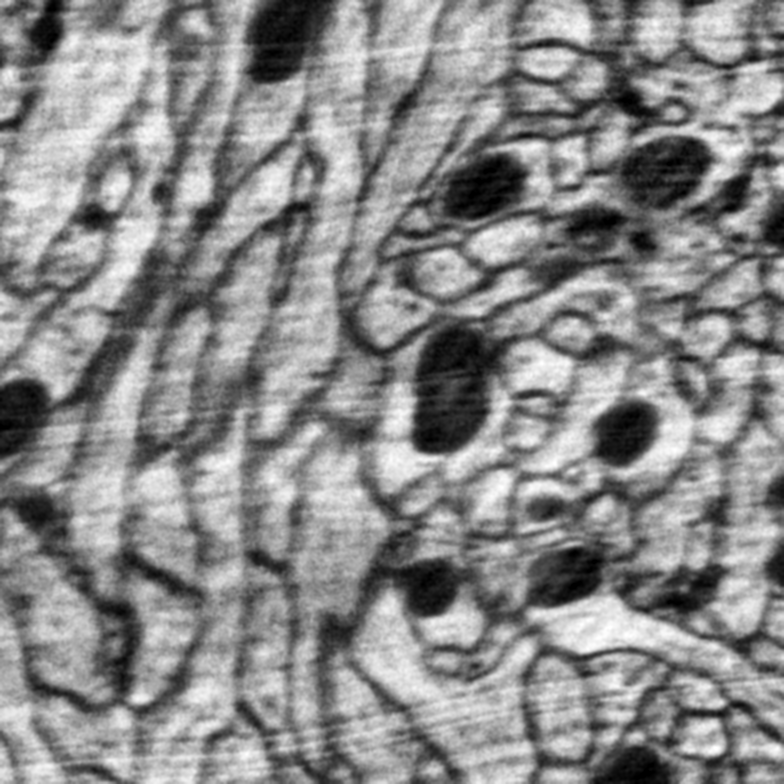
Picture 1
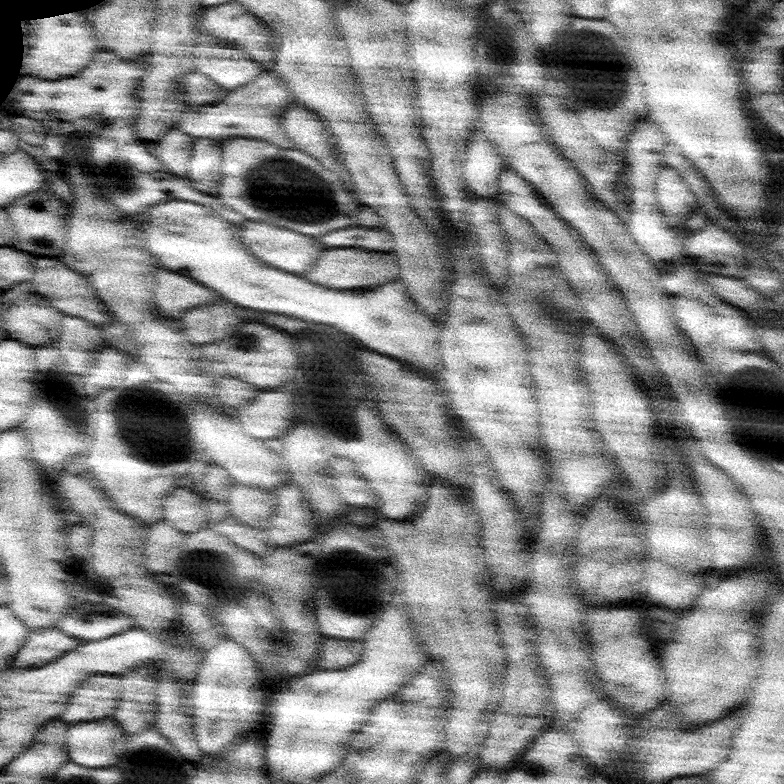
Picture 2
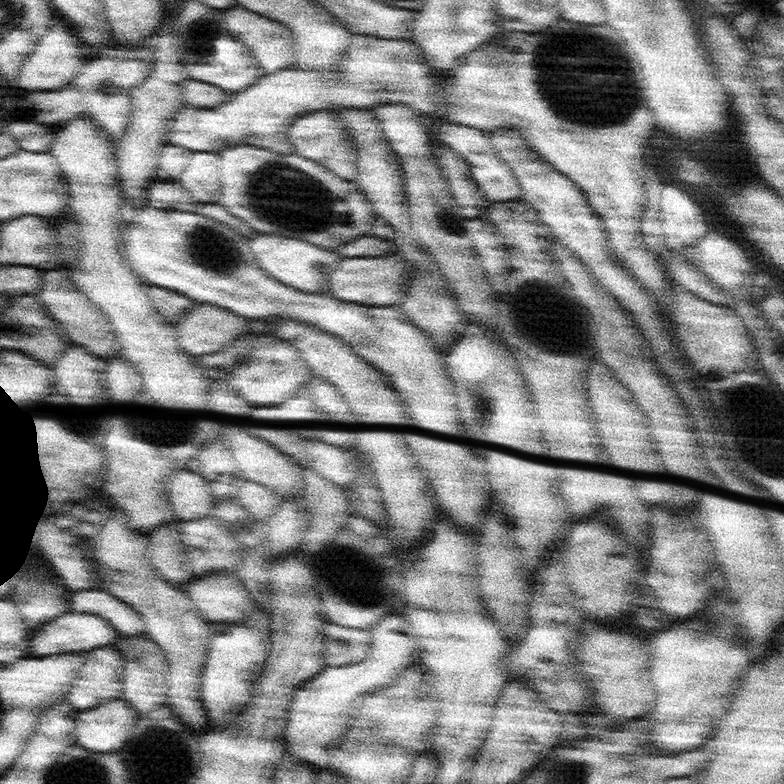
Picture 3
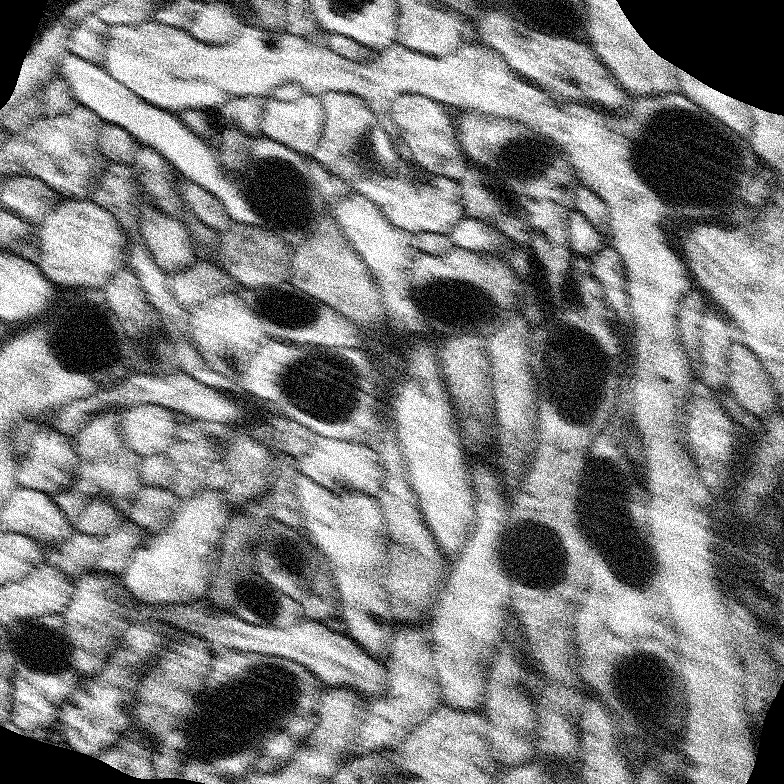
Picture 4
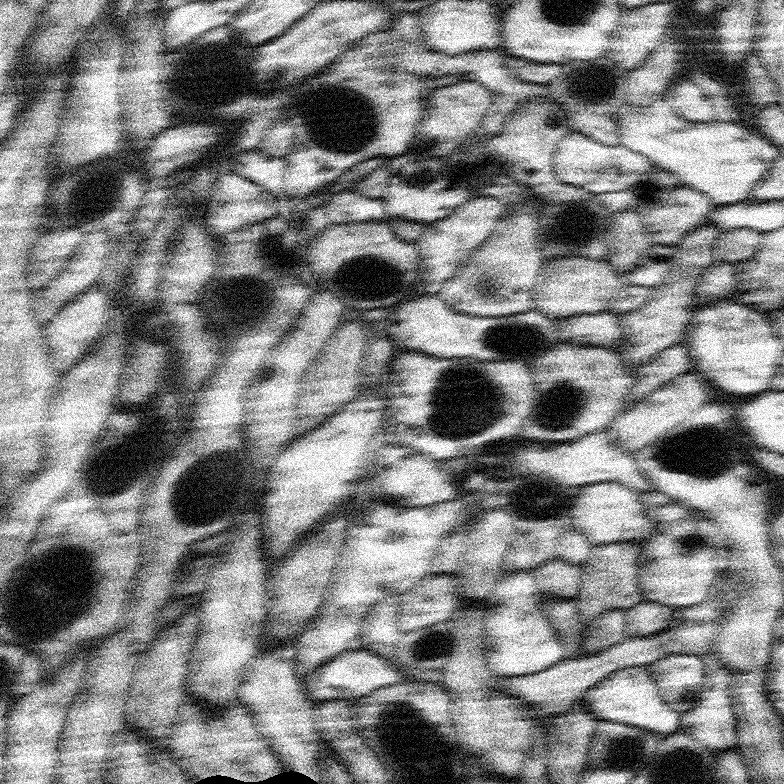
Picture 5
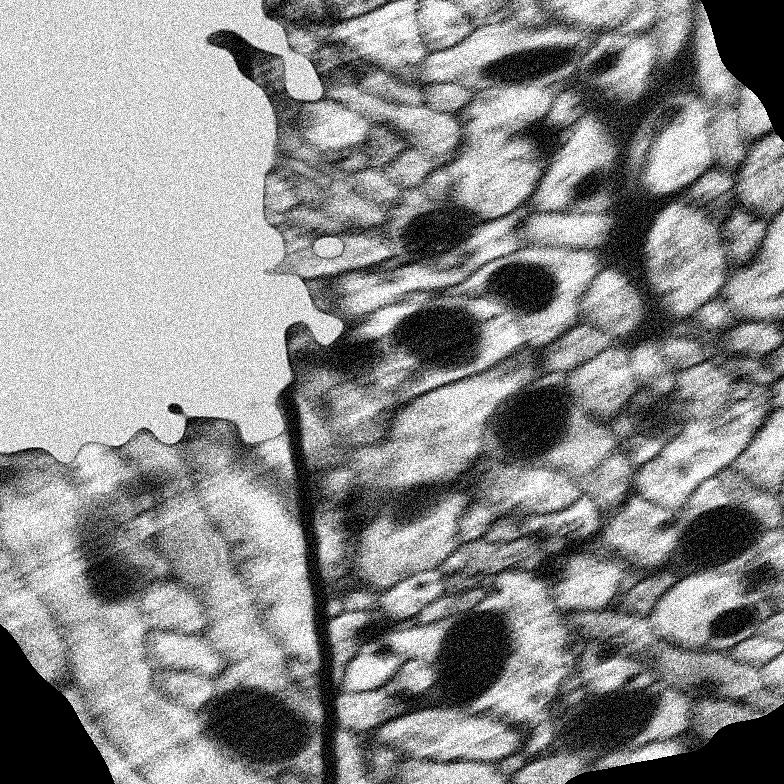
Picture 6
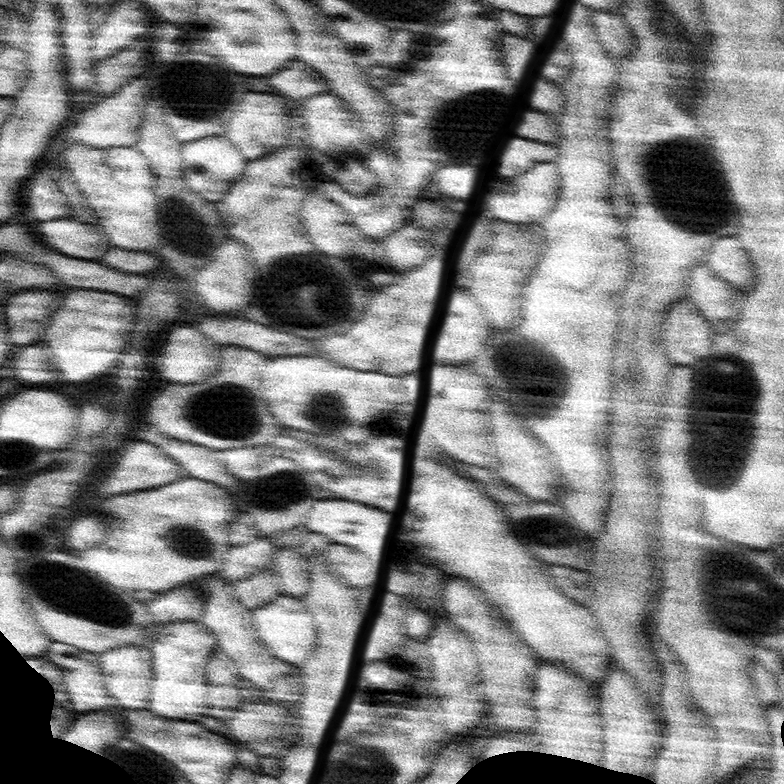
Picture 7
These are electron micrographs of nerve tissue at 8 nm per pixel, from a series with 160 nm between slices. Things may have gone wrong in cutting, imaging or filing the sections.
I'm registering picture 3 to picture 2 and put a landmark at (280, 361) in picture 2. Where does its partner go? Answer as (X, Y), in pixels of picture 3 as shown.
(278, 376)

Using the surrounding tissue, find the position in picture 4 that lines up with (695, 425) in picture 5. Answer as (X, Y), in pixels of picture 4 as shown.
(104, 327)

